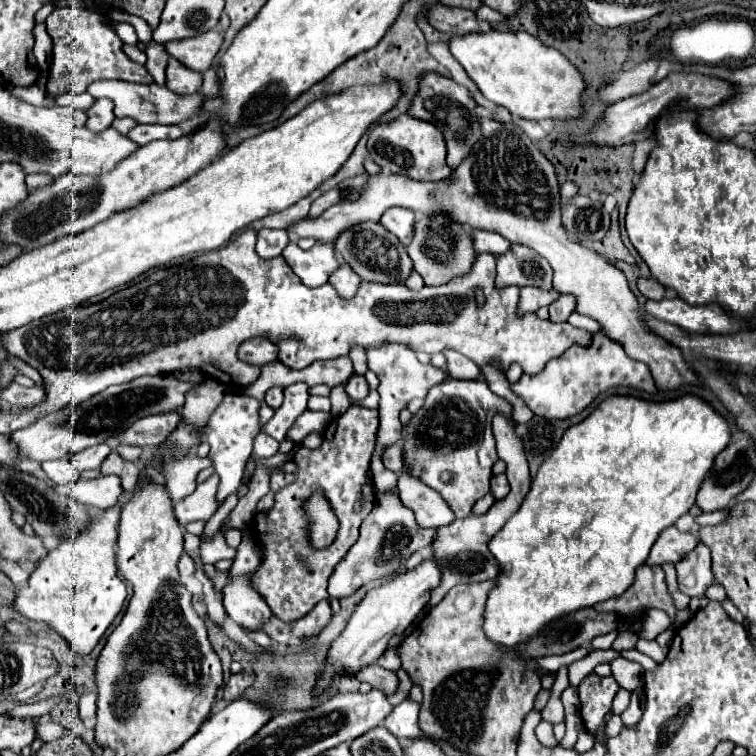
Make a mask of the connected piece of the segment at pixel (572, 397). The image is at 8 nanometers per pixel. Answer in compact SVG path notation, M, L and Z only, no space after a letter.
M595 333L591 337L589 345L571 345L561 357L551 359L545 369L537 375L527 375L523 373L517 383L511 383L511 391L525 401L525 405L535 413L543 417L555 417L555 419L565 419L573 417L585 407L591 405L591 401L617 385L629 385L647 393L655 393L655 381L651 377L651 371L647 365L641 361L635 361L627 357L623 345L619 341L613 341L605 337L603 333Z

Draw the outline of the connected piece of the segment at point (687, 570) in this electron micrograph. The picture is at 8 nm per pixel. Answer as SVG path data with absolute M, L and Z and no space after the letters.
M699 541L699 545L677 563L677 579L679 589L689 597L703 595L705 587L715 583L711 573L711 555L703 541Z

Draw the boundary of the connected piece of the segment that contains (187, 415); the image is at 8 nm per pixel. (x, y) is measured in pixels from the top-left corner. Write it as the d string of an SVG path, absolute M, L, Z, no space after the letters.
M205 379L203 383L195 385L191 391L185 393L183 419L197 425L203 431L207 425L209 413L223 399L223 391L225 391L225 385L215 379Z

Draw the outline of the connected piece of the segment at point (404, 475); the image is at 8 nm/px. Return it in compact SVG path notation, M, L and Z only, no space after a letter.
M403 467L397 489L403 505L415 513L419 527L449 525L455 519L443 497L439 497L439 493L425 485L419 477L411 475L411 469Z

